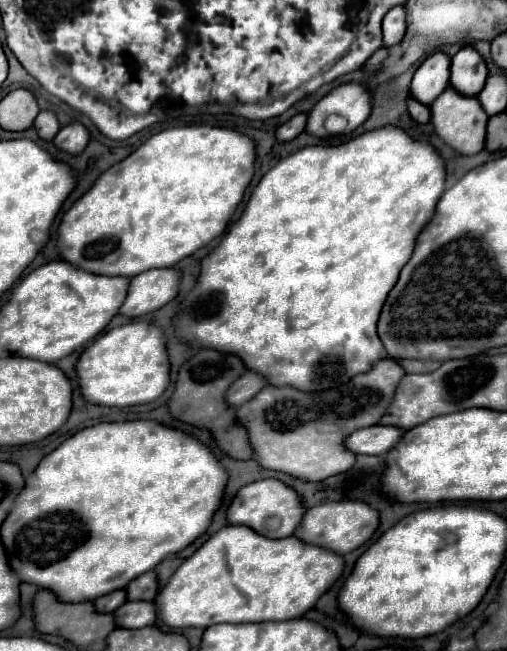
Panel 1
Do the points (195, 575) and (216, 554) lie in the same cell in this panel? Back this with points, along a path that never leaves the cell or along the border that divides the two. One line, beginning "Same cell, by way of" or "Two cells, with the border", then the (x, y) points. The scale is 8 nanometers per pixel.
Same cell, by way of (210, 571)

